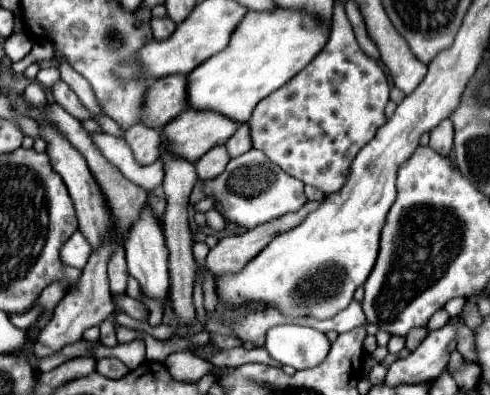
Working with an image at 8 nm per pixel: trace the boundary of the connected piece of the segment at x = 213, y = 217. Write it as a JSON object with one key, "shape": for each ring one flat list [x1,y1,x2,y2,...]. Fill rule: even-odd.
{"shape":[[212,208,206,212,205,216,207,223,211,228,216,229,217,231,221,231,226,227,224,218,215,208]]}

